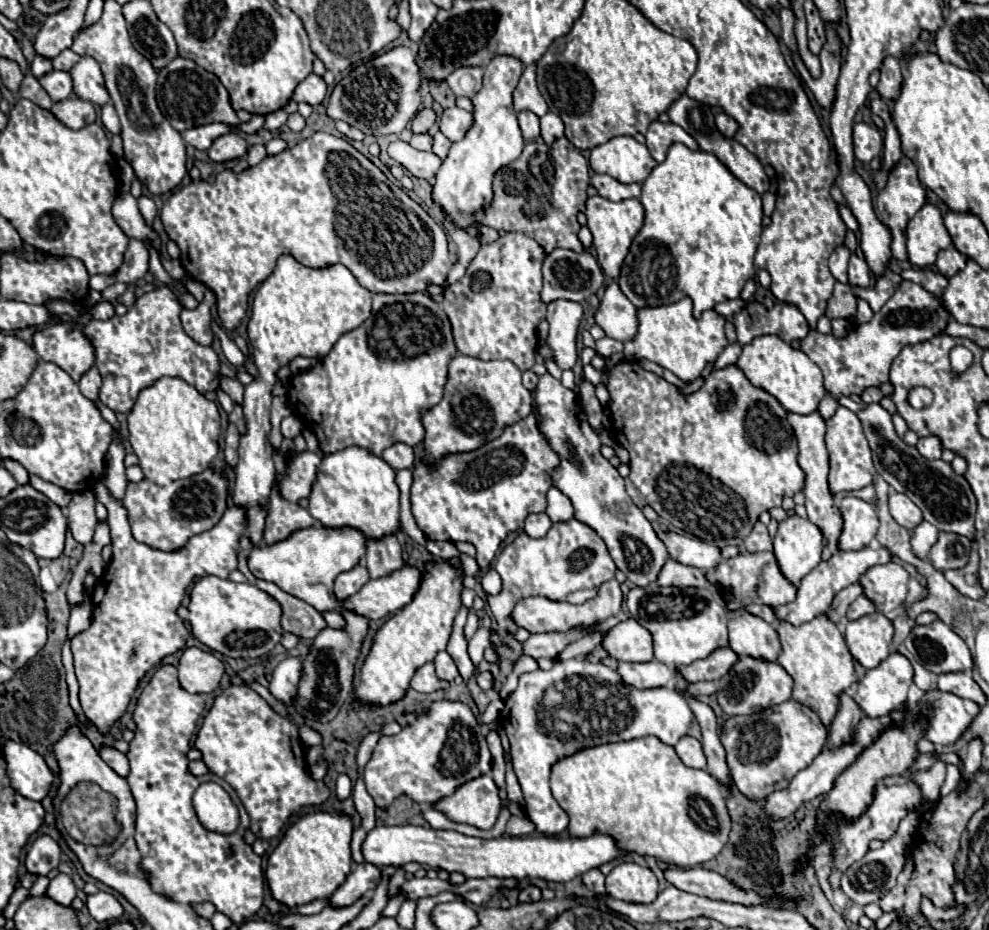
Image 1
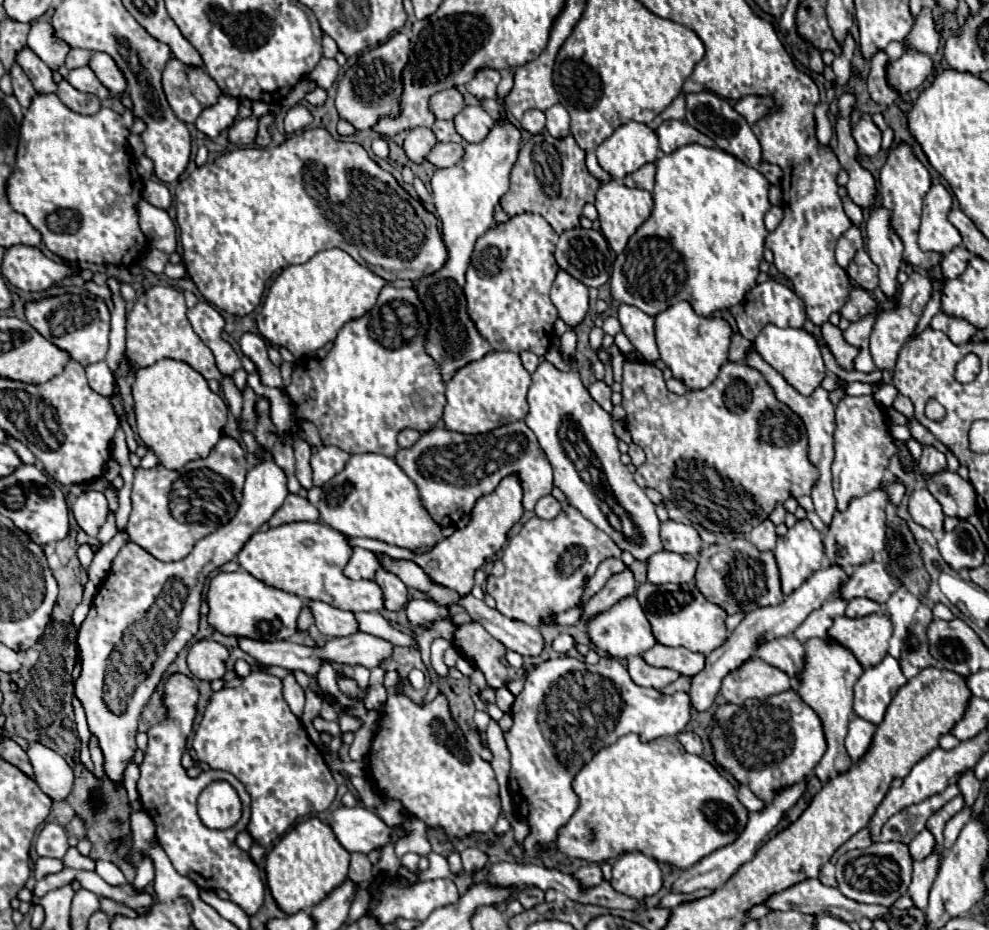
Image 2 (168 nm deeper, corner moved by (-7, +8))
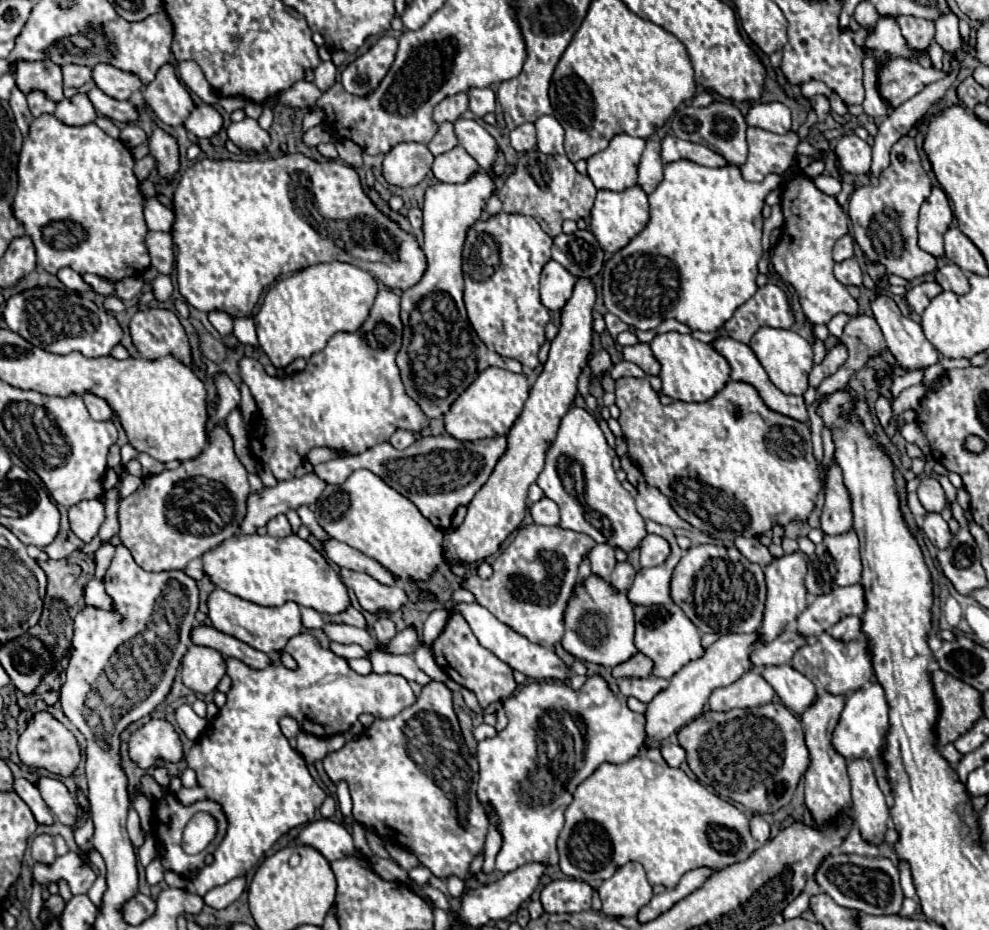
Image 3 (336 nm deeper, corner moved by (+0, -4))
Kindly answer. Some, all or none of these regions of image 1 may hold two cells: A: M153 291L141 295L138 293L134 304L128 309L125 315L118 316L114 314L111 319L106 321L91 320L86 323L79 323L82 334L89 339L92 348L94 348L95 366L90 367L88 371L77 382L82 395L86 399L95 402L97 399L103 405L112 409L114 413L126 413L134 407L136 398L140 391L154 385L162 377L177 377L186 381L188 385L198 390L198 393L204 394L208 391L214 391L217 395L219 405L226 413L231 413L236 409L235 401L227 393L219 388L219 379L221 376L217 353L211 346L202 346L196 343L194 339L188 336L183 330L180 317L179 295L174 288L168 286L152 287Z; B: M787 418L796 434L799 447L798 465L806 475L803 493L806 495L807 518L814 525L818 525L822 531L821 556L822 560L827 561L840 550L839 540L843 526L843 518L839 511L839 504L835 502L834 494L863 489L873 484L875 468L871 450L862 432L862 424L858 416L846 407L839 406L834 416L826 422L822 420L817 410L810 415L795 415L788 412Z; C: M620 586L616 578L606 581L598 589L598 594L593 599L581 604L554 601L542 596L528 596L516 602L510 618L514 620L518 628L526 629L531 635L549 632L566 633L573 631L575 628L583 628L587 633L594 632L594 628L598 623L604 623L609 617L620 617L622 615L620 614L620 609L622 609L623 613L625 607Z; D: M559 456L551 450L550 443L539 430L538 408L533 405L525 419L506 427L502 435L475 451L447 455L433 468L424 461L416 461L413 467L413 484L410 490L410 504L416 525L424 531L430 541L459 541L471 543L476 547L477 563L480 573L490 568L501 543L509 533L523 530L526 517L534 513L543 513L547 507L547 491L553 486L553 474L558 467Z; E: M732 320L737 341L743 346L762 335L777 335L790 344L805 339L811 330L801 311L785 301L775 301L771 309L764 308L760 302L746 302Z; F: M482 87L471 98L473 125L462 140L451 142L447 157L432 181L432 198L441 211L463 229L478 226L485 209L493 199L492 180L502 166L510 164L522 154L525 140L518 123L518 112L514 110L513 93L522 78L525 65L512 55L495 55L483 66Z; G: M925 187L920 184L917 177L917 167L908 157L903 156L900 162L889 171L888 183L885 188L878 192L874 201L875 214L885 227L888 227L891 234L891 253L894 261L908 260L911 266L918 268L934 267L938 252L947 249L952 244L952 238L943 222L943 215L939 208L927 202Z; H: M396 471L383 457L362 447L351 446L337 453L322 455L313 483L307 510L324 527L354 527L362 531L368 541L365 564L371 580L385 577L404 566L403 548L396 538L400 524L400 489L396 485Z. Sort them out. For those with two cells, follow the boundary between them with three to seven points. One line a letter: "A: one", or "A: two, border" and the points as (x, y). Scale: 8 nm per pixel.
A: two, border (94, 366), (97, 368), (101, 378), (98, 398)
B: two, border (825, 422), (824, 441), (828, 453), (827, 483), (833, 494)
C: one
D: one
E: one
F: one
G: two, border (926, 201), (905, 226), (904, 235), (907, 259)
H: two, border (395, 534), (389, 532), (379, 537), (368, 538)

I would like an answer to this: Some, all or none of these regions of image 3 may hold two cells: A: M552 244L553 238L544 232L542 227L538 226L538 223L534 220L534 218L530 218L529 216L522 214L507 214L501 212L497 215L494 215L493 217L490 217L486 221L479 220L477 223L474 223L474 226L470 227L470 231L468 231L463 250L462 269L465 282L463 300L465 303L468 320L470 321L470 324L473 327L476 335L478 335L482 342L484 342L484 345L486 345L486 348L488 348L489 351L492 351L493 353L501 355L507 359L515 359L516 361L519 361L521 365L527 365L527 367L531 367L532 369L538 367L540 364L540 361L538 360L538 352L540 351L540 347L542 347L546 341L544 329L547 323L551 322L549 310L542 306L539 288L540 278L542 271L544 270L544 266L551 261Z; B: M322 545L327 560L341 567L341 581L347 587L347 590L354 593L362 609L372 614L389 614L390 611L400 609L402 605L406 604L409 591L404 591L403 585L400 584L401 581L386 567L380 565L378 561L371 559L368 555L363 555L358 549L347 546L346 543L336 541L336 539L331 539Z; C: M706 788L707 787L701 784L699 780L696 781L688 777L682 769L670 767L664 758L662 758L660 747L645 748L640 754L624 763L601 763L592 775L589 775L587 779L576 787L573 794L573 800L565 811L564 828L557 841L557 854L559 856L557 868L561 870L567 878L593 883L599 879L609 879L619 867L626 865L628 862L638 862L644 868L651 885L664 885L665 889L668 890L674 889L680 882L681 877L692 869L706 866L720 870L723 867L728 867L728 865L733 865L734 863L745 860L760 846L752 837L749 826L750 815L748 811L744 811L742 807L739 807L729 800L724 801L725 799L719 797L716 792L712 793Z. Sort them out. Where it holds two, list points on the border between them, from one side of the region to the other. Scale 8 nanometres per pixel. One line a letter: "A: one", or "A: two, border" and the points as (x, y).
A: one
B: two, border (341, 568), (344, 566), (352, 570), (365, 572), (383, 584), (399, 584)
C: one

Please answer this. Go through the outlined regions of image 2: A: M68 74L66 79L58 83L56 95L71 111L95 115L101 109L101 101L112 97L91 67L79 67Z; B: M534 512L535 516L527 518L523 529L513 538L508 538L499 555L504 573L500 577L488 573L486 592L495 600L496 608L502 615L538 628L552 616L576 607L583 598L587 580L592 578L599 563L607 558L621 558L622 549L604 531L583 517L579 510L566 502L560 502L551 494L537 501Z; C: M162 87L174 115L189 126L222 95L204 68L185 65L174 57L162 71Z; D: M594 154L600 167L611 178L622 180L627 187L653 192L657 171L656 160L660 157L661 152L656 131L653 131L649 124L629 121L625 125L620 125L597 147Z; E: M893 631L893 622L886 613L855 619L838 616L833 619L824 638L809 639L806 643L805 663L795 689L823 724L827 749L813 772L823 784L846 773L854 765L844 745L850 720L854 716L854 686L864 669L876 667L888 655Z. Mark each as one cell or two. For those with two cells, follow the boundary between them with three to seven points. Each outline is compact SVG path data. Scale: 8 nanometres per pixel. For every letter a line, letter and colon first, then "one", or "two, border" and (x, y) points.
A: two, border (65, 79), (77, 89), (90, 92), (101, 100)
B: two, border (563, 503), (553, 518), (546, 519), (535, 516)
C: one
D: two, border (655, 162), (647, 162), (621, 179)
E: two, border (825, 636), (827, 639), (836, 641), (844, 646), (863, 669)

